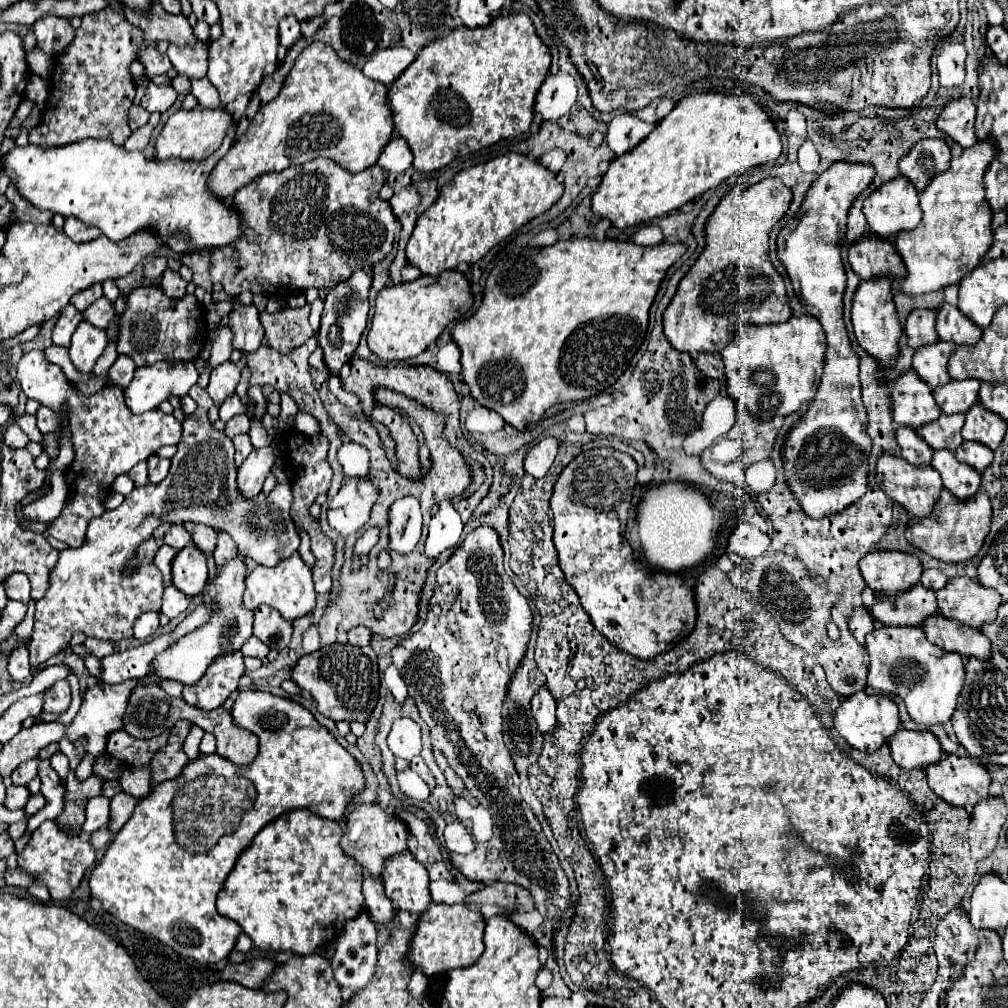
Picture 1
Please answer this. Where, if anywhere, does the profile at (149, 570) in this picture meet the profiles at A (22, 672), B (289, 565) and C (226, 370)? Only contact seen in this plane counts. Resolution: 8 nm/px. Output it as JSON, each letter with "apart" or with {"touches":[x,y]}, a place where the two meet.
{"A":{"touches":[28,660]},"B":{"touches":[279,561]},"C":{"touches":[210,396]}}

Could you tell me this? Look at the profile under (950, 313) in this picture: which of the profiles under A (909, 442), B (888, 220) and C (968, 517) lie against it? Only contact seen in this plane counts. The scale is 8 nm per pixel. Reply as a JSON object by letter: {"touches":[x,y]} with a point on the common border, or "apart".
{"A":"apart","B":"apart","C":"apart"}

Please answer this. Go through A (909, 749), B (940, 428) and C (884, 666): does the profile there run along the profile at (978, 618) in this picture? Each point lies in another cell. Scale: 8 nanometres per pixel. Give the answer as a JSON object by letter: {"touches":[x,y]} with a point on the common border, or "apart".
{"A":"apart","B":"apart","C":"apart"}

